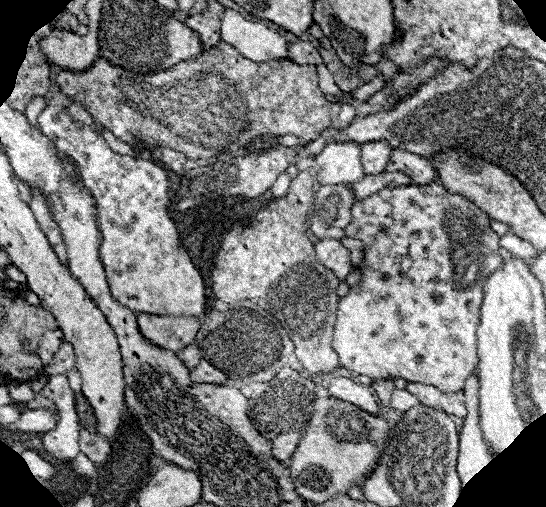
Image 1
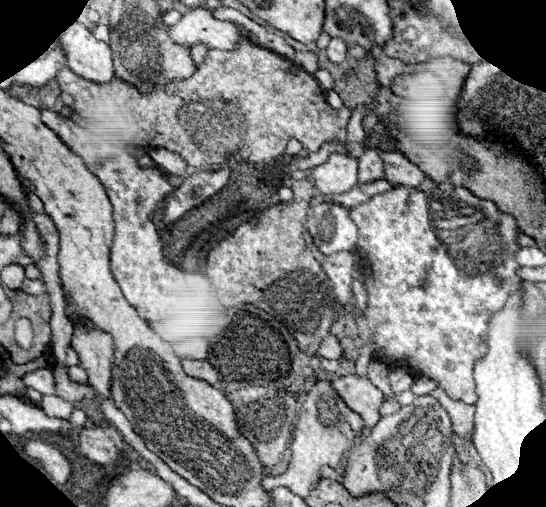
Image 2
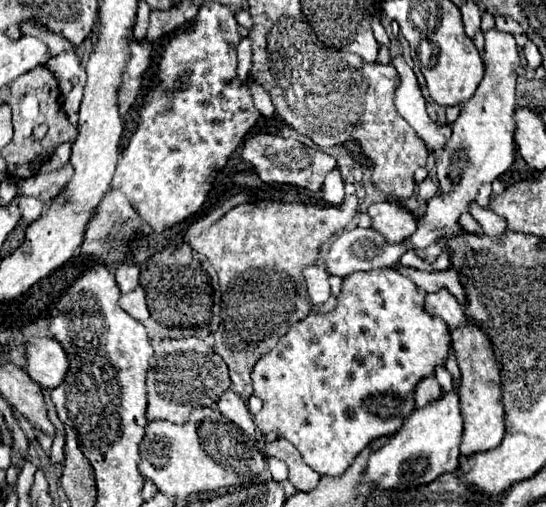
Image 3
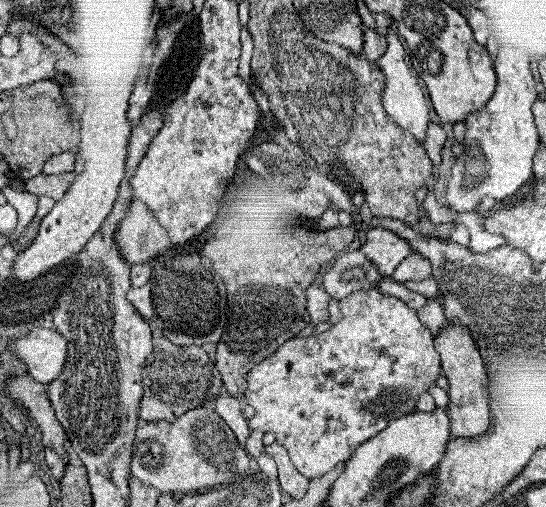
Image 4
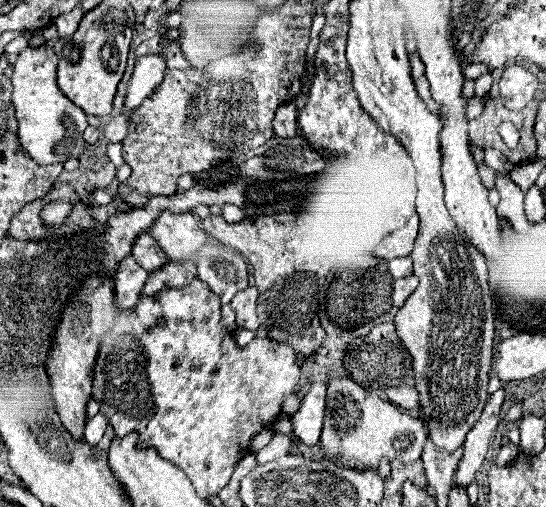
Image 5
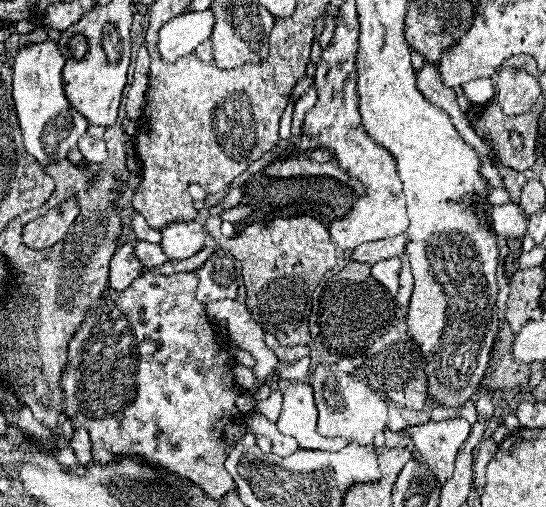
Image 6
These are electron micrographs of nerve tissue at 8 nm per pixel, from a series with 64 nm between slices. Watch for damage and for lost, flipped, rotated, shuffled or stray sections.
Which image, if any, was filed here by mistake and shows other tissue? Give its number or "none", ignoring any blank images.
none

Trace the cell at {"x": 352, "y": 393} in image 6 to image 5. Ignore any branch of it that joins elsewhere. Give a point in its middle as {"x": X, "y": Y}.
{"x": 361, "y": 428}

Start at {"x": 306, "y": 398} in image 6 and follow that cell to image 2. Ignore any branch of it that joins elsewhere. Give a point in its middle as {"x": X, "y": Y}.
{"x": 356, "y": 391}

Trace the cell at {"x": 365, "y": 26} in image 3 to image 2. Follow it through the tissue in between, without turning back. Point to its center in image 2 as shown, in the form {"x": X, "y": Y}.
{"x": 144, "y": 58}

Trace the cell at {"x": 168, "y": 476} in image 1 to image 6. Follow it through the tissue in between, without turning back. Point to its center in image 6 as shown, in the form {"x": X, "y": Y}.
{"x": 543, "y": 338}

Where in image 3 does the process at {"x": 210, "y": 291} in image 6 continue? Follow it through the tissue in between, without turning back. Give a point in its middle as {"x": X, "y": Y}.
{"x": 361, "y": 249}

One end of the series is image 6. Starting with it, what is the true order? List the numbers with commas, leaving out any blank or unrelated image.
6, 2, 5, 1, 4, 3

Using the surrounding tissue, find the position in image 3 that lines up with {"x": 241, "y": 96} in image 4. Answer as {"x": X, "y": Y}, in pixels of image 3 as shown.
{"x": 233, "y": 99}

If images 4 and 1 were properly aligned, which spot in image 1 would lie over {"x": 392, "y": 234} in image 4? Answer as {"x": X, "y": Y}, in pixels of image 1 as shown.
{"x": 337, "y": 142}

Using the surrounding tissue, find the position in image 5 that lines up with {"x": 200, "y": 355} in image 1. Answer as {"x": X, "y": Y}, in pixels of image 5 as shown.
{"x": 396, "y": 273}

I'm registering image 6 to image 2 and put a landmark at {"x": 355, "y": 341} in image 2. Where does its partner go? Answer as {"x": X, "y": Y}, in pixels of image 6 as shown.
{"x": 267, "y": 370}

